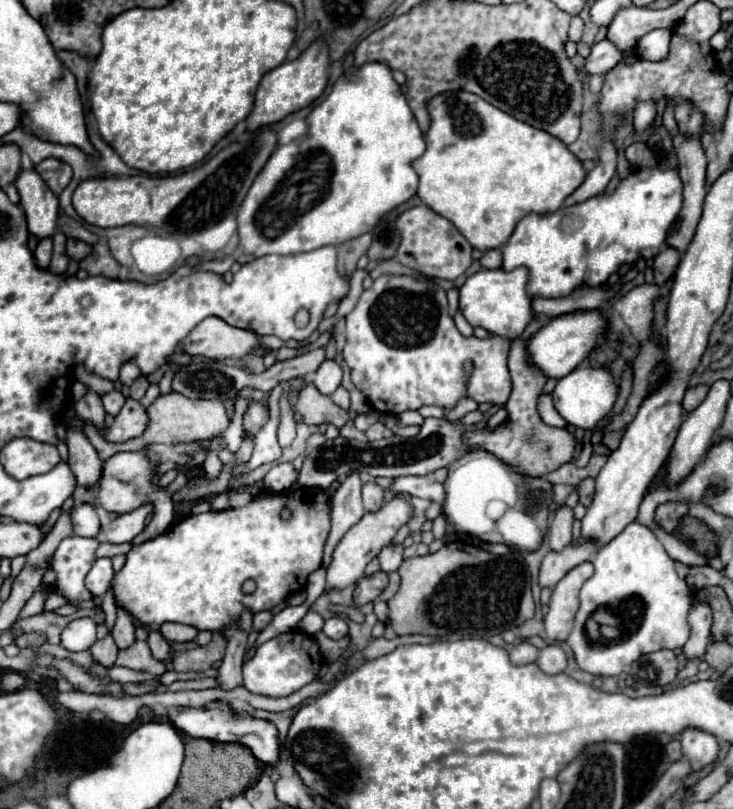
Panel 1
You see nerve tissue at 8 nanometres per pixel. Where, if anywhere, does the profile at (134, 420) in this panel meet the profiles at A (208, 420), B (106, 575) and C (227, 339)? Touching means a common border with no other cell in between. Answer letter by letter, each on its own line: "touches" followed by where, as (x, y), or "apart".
A: touches (135, 436)
B: apart
C: apart

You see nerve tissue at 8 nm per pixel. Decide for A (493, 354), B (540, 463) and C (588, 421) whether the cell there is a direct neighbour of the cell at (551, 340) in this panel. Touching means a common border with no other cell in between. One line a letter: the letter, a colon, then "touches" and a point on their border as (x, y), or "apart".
A: apart
B: touches (531, 363)
C: touches (570, 372)

